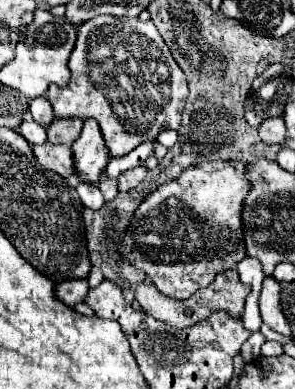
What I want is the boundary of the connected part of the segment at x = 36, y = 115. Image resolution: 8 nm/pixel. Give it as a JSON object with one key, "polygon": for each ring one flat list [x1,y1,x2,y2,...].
{"polygon":[[37,97,37,99,33,99,31,101,31,105,29,105,29,111,31,111,31,115,33,115,33,119,37,121,37,123,41,123,43,127,47,127,51,121,53,121,53,109,51,109,51,103,49,103,49,99,47,97]]}

